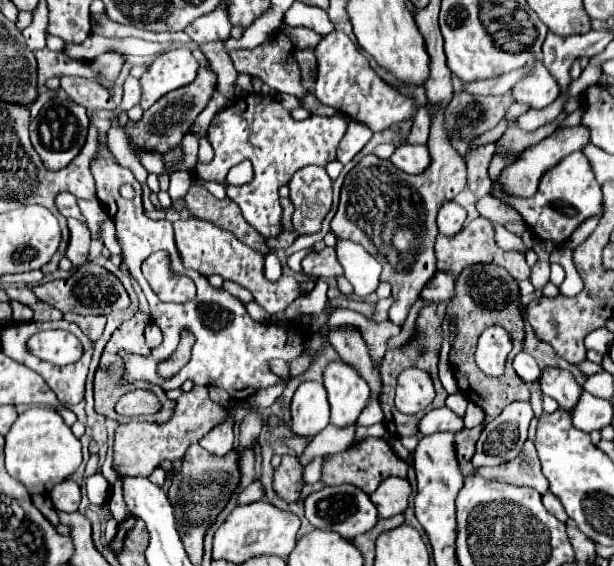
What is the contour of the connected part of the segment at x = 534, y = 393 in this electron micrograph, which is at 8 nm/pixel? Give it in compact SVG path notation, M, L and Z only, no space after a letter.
M536 380L533 386L530 389L531 399L530 404L533 409L534 415L539 419L543 414L542 408L542 391L540 388L539 381Z

